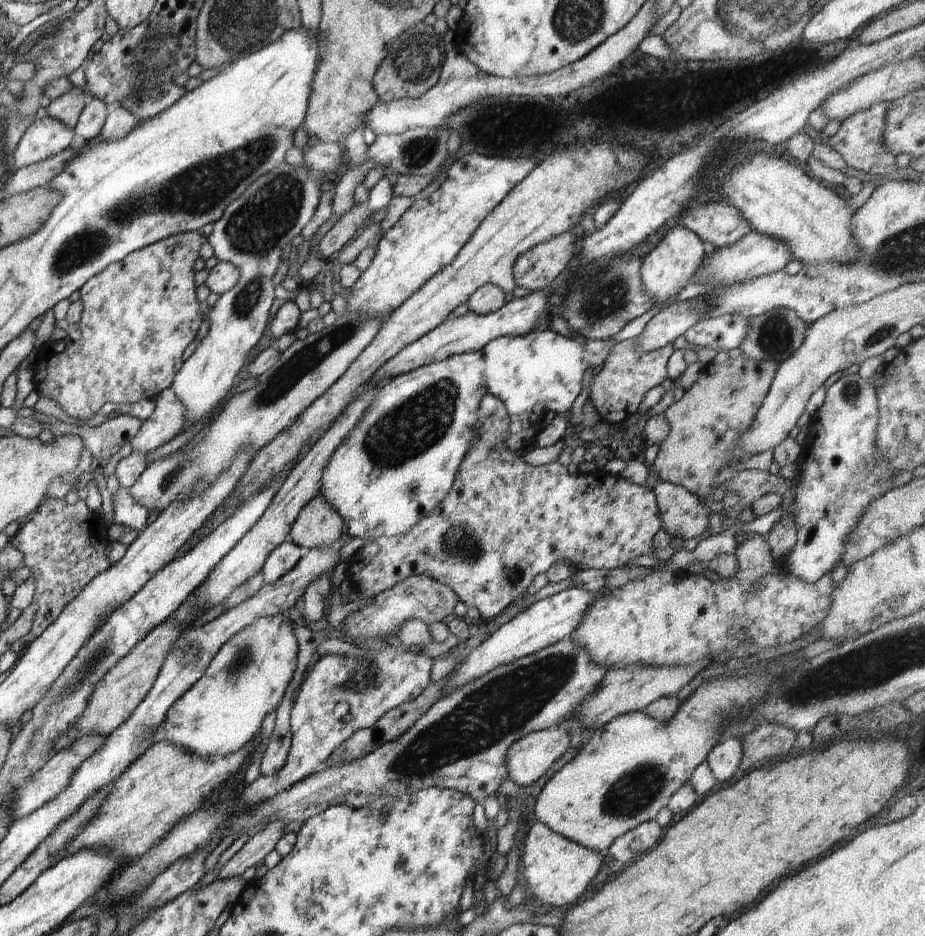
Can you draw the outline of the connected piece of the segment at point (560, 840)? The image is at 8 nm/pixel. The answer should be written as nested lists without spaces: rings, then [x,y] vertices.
[[[540,821],[526,832],[522,846],[523,883],[528,894],[551,906],[576,904],[586,886],[596,878],[602,868],[602,855],[586,848],[553,830]]]

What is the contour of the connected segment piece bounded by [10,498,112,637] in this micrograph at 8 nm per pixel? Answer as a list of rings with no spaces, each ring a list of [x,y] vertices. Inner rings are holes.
[[[46,498],[10,540],[24,555],[23,566],[30,568],[35,580],[33,601],[38,601],[38,612],[31,627],[34,636],[40,636],[58,618],[60,609],[72,602],[97,574],[112,566],[107,555],[108,528],[101,518],[101,513],[90,512],[82,499],[71,505],[66,499]]]

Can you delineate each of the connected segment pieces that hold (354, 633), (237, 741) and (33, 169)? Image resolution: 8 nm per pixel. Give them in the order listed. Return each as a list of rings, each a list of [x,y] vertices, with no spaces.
[[[414,575],[395,584],[392,588],[378,593],[373,600],[360,610],[351,612],[340,624],[344,641],[354,644],[356,638],[375,637],[380,643],[384,643],[381,638],[384,636],[396,635],[399,627],[410,619],[420,619],[427,625],[433,622],[446,621],[453,616],[459,598],[456,593],[444,584],[440,584],[428,575]]]
[[[288,611],[273,617],[262,617],[227,640],[208,665],[204,676],[168,709],[162,723],[164,740],[184,747],[200,758],[230,755],[252,742],[261,731],[266,714],[276,710],[280,704],[297,667],[298,641],[292,622],[288,618]]]
[[[68,147],[60,154],[25,167],[20,167],[2,186],[7,194],[6,196],[48,185],[56,175],[63,171],[65,165],[76,154],[77,150]]]

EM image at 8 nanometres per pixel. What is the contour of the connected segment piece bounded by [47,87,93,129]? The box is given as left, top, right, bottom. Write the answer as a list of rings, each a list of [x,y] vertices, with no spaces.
[[[70,87],[67,93],[50,101],[47,106],[48,117],[61,120],[67,127],[73,129],[78,122],[79,116],[85,106],[93,99],[88,92],[81,88]]]

